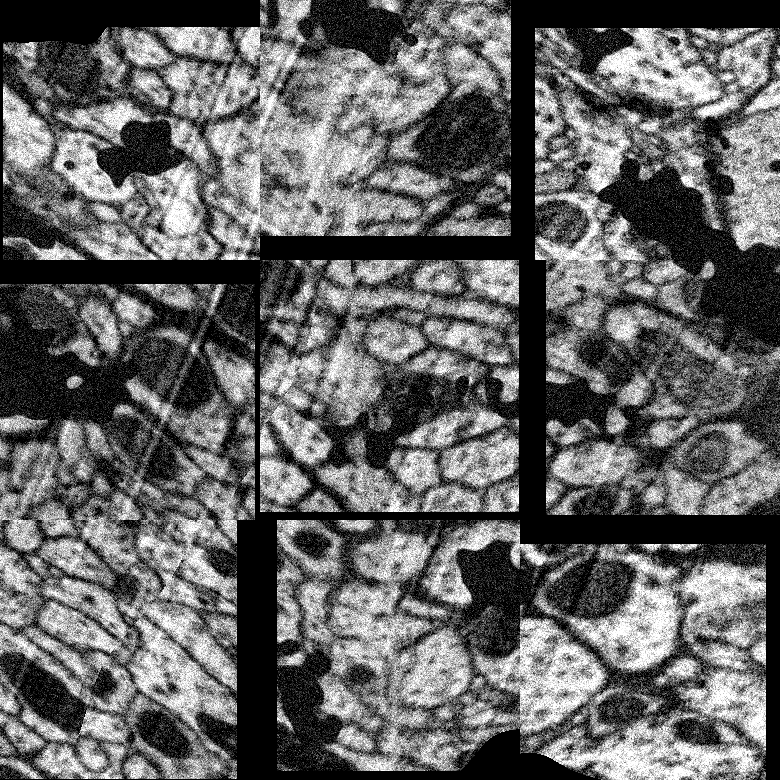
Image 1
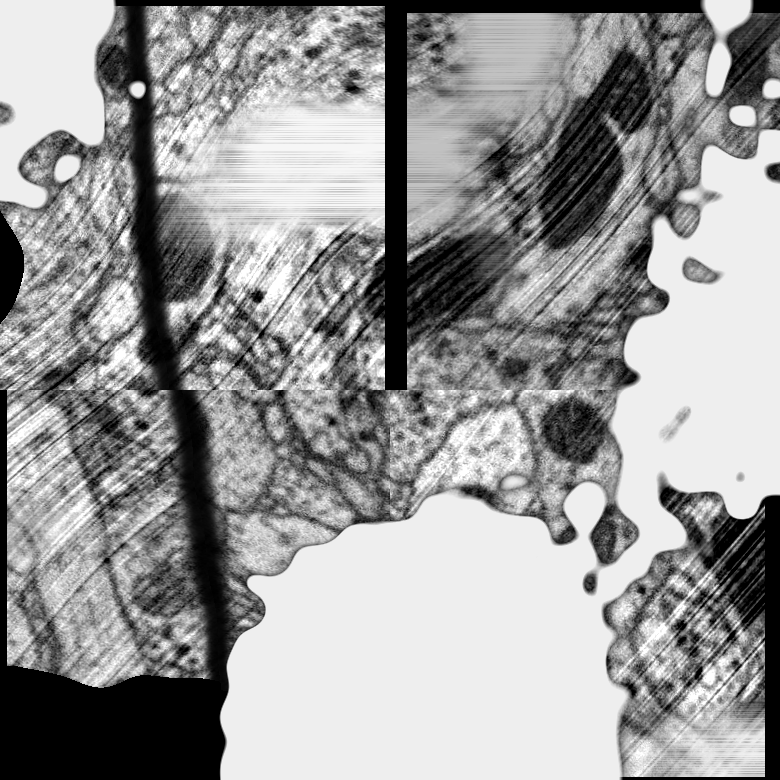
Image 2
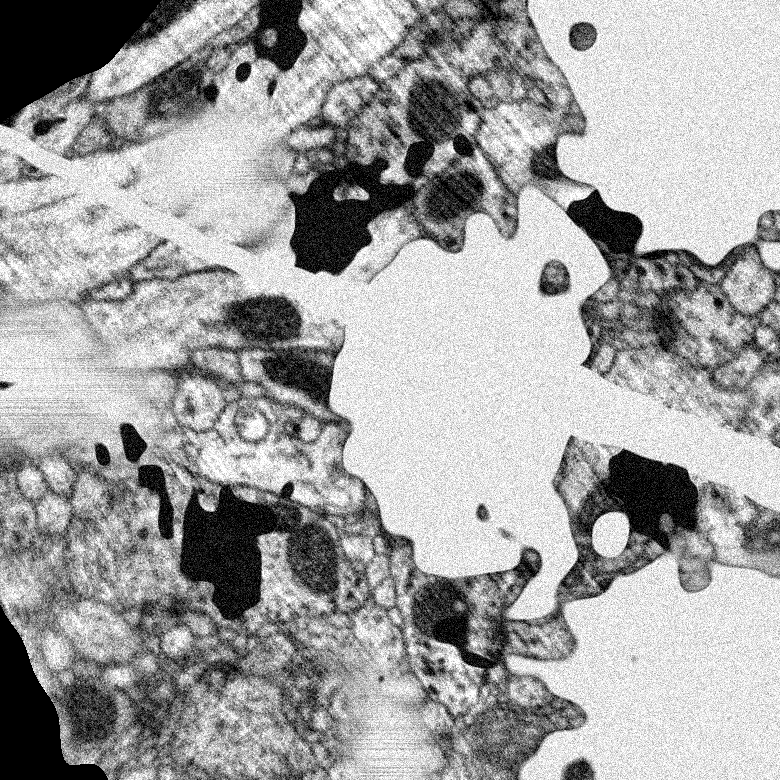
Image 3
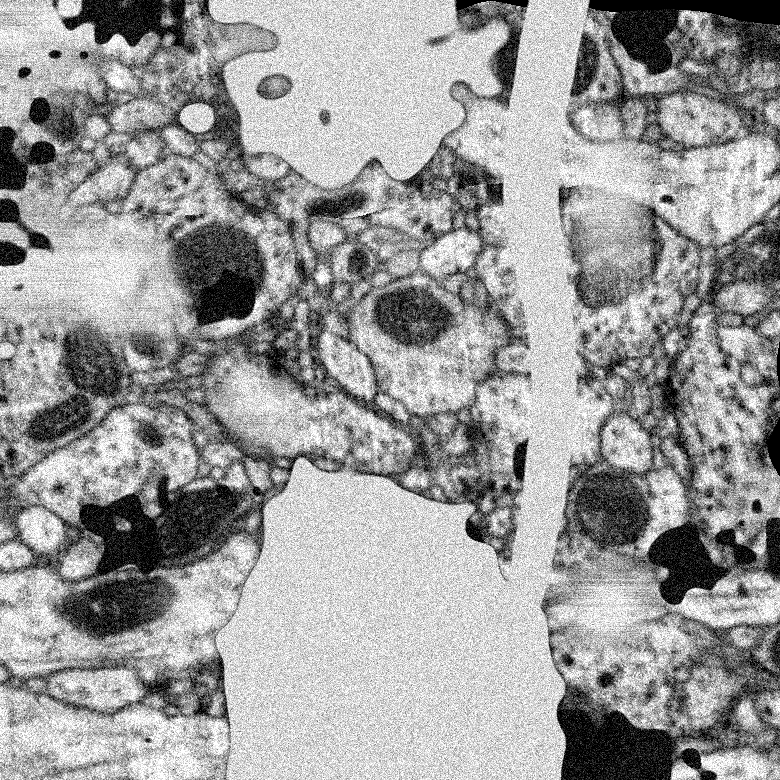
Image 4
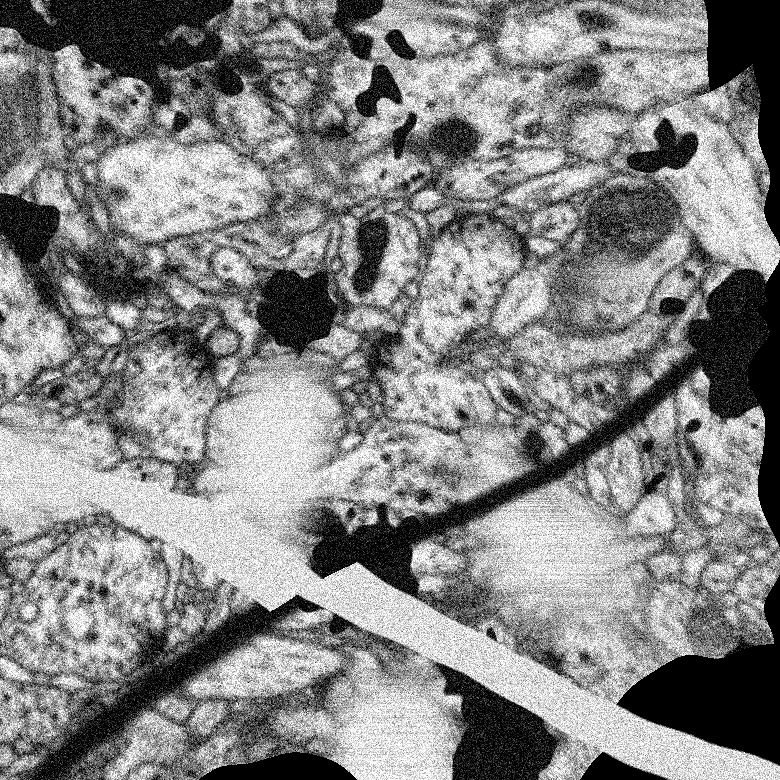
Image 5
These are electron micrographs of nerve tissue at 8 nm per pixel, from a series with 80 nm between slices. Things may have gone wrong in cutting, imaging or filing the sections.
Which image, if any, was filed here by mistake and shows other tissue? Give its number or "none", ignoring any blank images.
1

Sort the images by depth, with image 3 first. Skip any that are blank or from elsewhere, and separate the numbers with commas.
3, 4, 2, 5

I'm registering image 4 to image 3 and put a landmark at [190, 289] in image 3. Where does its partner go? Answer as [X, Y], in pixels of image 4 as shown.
[73, 647]

